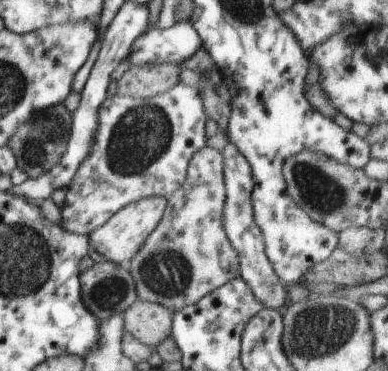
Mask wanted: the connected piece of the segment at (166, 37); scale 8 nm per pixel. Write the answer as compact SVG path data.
M190 21L175 22L168 29L155 29L141 34L126 58L132 65L177 64L183 66L198 49L202 41Z

